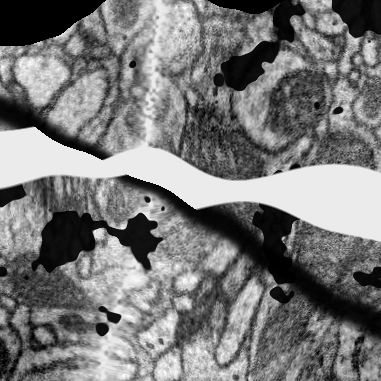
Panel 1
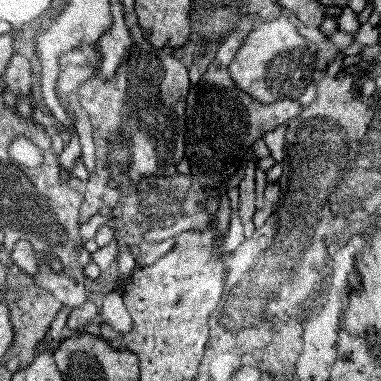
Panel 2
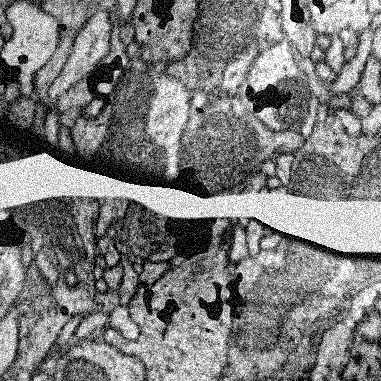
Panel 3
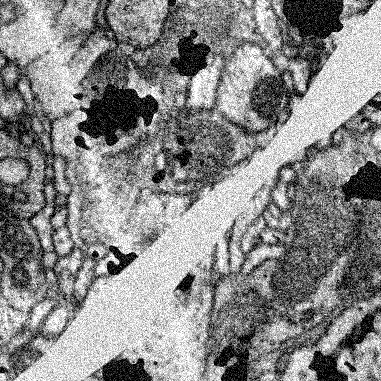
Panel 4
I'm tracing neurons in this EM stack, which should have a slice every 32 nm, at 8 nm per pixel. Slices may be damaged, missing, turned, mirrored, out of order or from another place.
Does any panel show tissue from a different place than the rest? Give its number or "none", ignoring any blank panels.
none

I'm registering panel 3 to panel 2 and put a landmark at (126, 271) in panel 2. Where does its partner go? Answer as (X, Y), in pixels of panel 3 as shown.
(132, 288)

